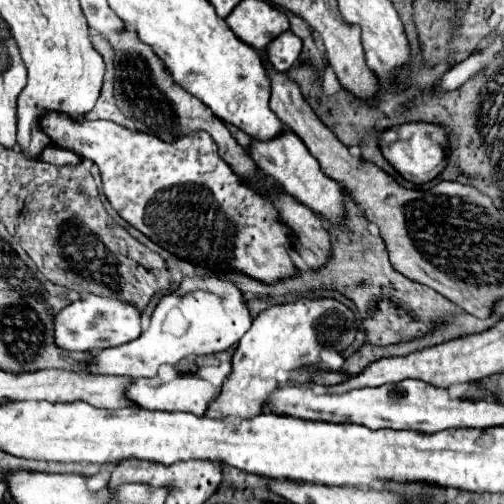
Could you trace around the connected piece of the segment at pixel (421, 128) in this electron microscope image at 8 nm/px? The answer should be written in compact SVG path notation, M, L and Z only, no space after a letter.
M399 124L379 134L379 148L385 160L397 170L397 174L413 184L425 184L431 182L441 172L441 168L445 168L447 134L441 126L435 124Z

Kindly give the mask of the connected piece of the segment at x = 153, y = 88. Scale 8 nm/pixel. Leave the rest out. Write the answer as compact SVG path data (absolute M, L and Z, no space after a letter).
M131 28L121 30L113 40L113 60L115 60L115 104L127 118L127 126L135 128L139 132L153 134L165 142L177 140L179 136L185 136L189 132L205 130L211 134L215 144L219 146L221 158L231 164L231 168L241 176L257 182L257 166L251 160L251 156L235 142L235 138L229 134L227 126L211 112L209 106L205 106L195 96L189 96L189 92L177 88L173 80L169 80L169 74L165 68L161 68L161 62L157 56L153 56L153 50L145 46L137 32Z

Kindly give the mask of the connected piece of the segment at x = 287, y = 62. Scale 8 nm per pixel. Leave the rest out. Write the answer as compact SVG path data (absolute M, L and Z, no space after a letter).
M283 32L279 34L267 48L265 56L267 62L277 70L277 72L287 72L299 58L301 54L301 40L293 32Z

